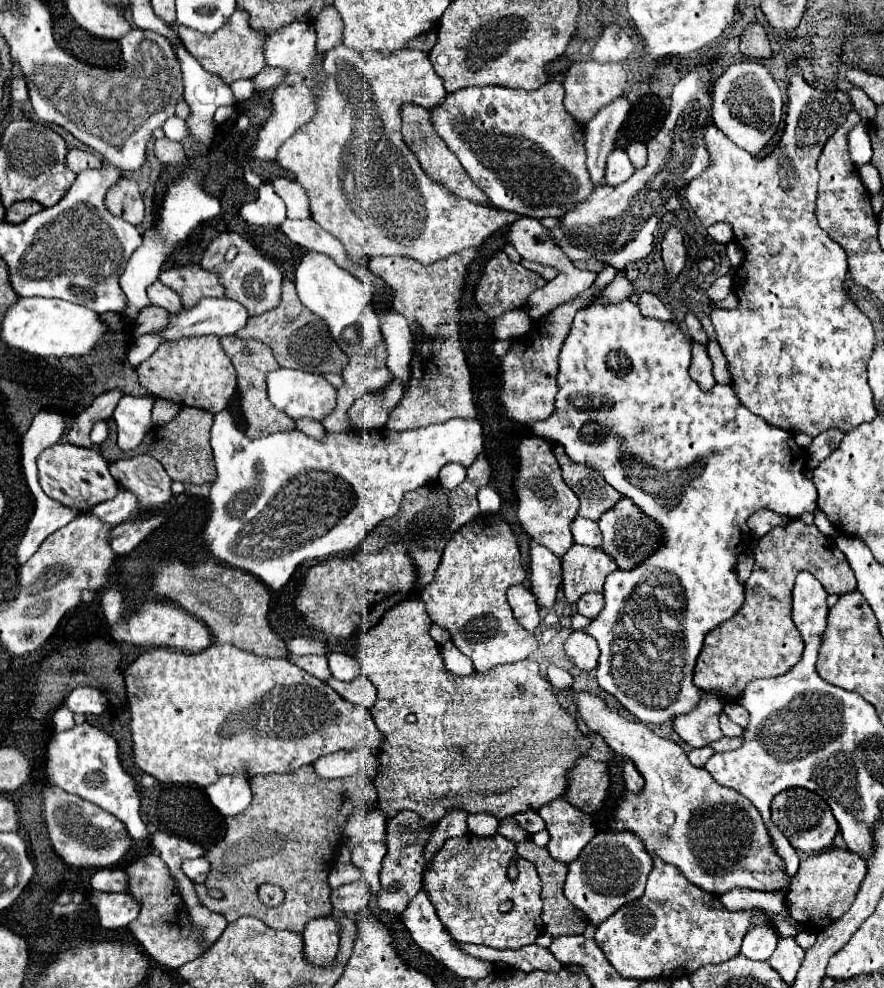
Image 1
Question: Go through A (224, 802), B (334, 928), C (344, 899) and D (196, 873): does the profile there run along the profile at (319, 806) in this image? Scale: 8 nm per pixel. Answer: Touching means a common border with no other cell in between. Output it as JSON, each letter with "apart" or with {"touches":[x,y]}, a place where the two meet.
{"A":{"touches":[248,804]},"B":{"touches":[314,918]},"C":{"touches":[330,900]},"D":{"touches":[207,871]}}

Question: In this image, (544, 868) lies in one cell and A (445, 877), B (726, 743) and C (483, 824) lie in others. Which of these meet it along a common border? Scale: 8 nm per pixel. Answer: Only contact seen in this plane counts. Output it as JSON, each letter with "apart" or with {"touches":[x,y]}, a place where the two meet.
{"A":{"touches":[540,881]},"B":"apart","C":"apart"}

